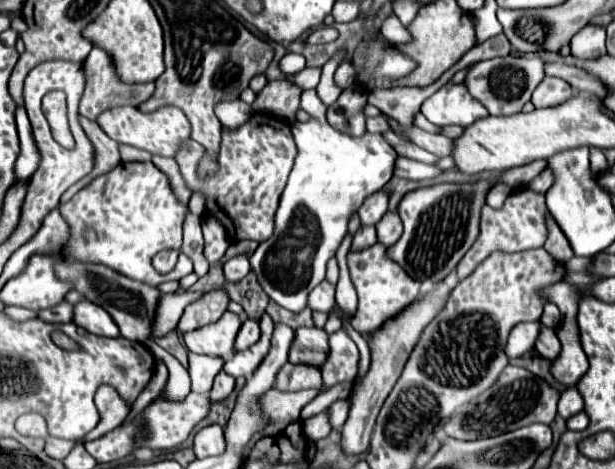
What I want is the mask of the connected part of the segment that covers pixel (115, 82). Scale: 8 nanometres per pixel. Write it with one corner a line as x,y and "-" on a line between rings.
94,47
90,51
90,55
84,61
84,69
86,69
86,89
80,101
80,115
88,117
90,121
96,121
100,113
118,105
140,105
142,101
148,101
156,89
154,83
124,83
120,77
116,77
116,69
112,67
112,55
100,47

